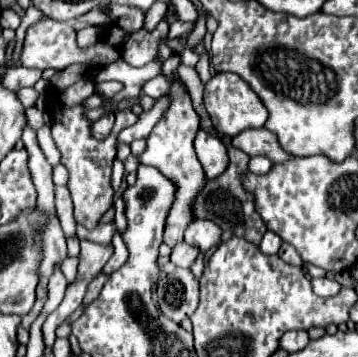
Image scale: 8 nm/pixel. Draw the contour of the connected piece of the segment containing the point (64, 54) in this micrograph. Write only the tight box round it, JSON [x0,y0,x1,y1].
[20,21,120,69]

